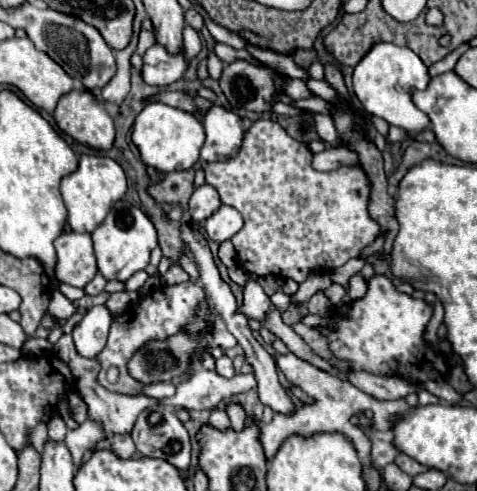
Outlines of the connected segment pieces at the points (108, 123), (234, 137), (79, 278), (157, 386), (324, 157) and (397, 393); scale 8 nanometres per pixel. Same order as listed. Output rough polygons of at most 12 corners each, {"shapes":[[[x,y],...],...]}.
{"shapes":[[[70,91],[54,119],[72,139],[100,151],[114,121],[90,91]],[[214,105],[204,117],[206,163],[240,151],[242,119]],[[88,233],[56,241],[56,279],[86,287],[96,275]],[[166,382],[146,386],[141,395],[161,399],[173,396],[176,388]],[[346,145],[316,153],[312,167],[332,171],[360,165],[358,153]],[[348,371],[348,381],[378,401],[404,399],[416,385],[402,377]]]}

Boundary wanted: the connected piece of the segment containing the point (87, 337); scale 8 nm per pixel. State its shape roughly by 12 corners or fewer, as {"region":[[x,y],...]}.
{"region":[[90,307],[72,329],[76,351],[96,357],[104,349],[112,313]]}

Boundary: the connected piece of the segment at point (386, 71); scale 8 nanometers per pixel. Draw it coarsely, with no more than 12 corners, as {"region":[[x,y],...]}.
{"region":[[376,43],[354,67],[370,115],[414,135],[430,125],[412,91],[430,83],[412,49]]}

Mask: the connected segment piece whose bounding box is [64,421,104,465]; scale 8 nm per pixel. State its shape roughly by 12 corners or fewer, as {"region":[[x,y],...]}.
{"region":[[82,423],[68,431],[64,443],[74,463],[104,437],[98,423]]}

